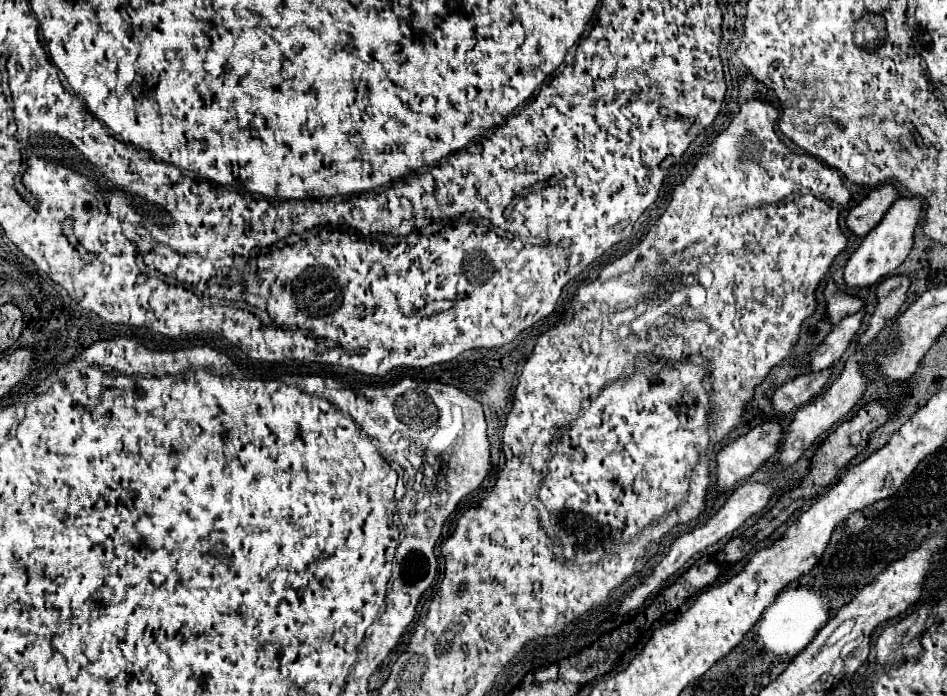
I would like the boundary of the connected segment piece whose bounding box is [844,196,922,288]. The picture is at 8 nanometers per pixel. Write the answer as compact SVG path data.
M916 196L914 198L898 198L888 208L888 212L880 220L880 224L876 228L872 228L864 236L862 244L848 258L848 262L844 266L844 282L846 282L846 286L852 286L852 288L872 286L872 284L884 280L888 274L892 274L906 260L906 256L912 250L914 228L918 224L920 212L922 212L922 200L920 198L916 198Z

